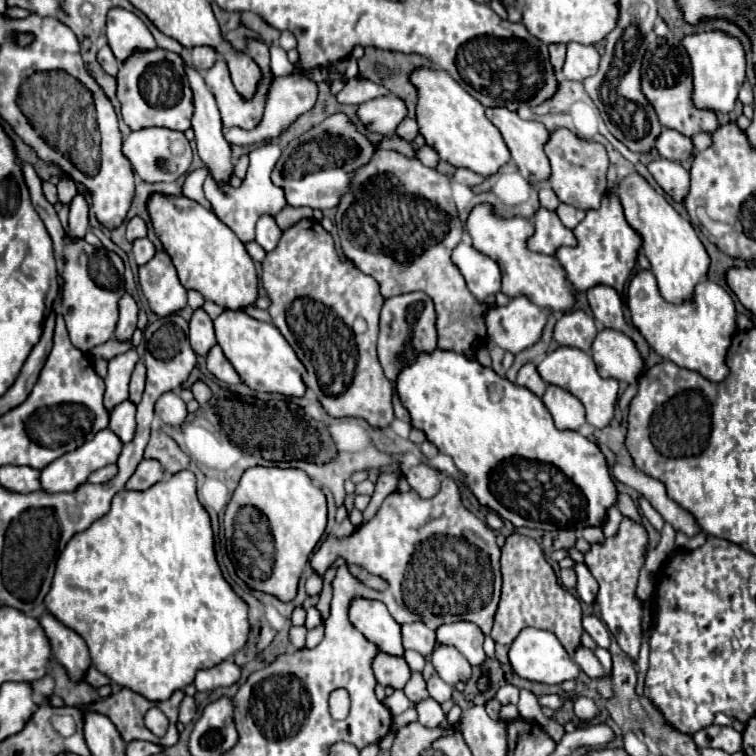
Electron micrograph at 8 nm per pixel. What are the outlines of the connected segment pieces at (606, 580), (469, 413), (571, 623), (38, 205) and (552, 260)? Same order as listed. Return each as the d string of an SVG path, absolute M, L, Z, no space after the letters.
M627 516L621 520L619 532L615 536L591 544L591 548L585 552L585 564L599 584L595 604L601 612L603 622L609 626L611 634L615 636L617 644L631 660L639 658L641 636L643 636L641 634L643 602L637 598L637 580L639 580L639 570L647 558L647 552L649 552L647 528L641 522L635 522Z
M439 348L423 352L411 366L405 366L399 372L395 390L409 410L411 426L423 430L427 440L433 442L439 452L445 452L455 460L457 468L465 474L467 488L475 494L479 504L495 510L503 520L513 522L517 528L559 530L601 526L605 510L615 504L617 490L597 444L575 430L557 430L539 396L501 378L493 368L481 366L475 358Z
M511 534L501 548L501 572L503 572L503 594L499 610L495 614L495 624L491 638L499 644L513 644L519 632L527 626L553 632L569 654L581 642L581 604L579 600L559 586L557 576L549 562L545 560L539 544L529 536Z
M23 164L23 174L25 174L25 182L29 186L29 192L31 192L31 202L33 202L35 210L39 212L47 232L51 234L55 256L59 258L59 254L63 254L63 258L67 258L67 262L63 262L63 270L61 270L61 278L63 278L61 316L65 318L73 346L87 354L91 348L113 338L115 324L117 324L117 300L125 292L123 262L113 252L109 252L105 248L93 248L91 244L87 244L81 238L79 238L79 242L67 242L67 230L61 226L53 204L49 204L47 198L43 198L39 176L35 174L35 170L29 164Z
M479 204L473 208L469 220L467 220L469 234L473 238L473 246L493 258L503 274L503 294L513 298L513 296L527 296L533 304L541 308L551 308L553 312L567 312L575 306L575 290L571 282L567 280L567 274L559 260L555 256L545 256L545 254L535 254L527 250L527 238L533 234L533 224L527 218L497 218L491 214L489 204Z

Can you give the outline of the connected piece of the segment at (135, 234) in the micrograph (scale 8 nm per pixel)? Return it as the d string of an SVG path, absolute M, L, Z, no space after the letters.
M131 218L129 222L127 222L127 240L129 242L133 242L133 240L137 240L137 238L145 238L147 236L147 226L145 226L145 222L141 220L141 218Z

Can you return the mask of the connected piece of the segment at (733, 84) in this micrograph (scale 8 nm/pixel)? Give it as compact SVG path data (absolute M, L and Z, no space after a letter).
M695 32L683 38L683 46L691 58L693 66L693 102L697 108L709 108L715 112L731 112L741 84L745 80L745 50L739 38L723 32Z

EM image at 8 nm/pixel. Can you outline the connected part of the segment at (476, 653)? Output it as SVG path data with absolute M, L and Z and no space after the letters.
M451 622L437 628L437 642L455 646L471 666L481 666L485 662L483 632L473 622Z

